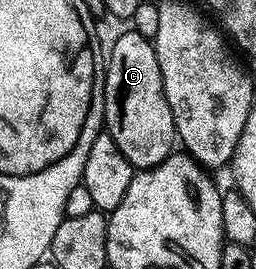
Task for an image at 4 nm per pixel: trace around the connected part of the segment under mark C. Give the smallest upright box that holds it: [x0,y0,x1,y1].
[103,29,177,169]

